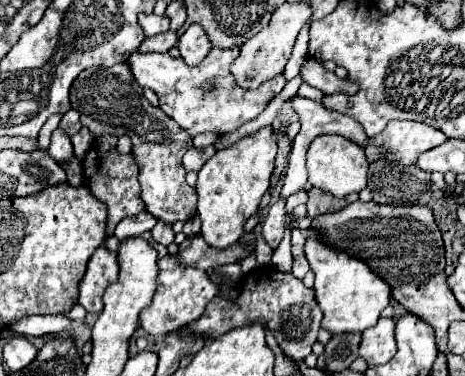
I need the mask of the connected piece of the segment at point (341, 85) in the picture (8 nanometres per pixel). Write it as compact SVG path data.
M307 59L301 67L301 75L303 75L305 83L323 91L325 95L331 95L331 93L337 93L337 91L343 91L347 95L357 93L355 83L351 83L347 79L339 79L333 71L327 71L317 59Z

